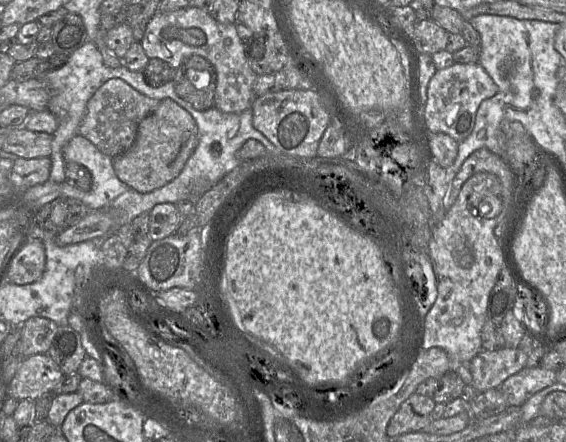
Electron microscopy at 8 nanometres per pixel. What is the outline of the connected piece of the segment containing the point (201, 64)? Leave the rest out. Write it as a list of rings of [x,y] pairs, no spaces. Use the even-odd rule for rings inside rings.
[[[193,55],[184,60],[175,70],[173,81],[176,94],[196,110],[214,107],[216,73],[206,58]]]

